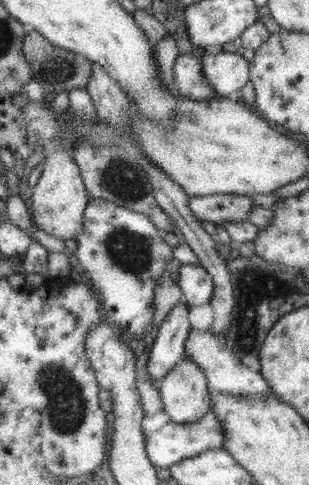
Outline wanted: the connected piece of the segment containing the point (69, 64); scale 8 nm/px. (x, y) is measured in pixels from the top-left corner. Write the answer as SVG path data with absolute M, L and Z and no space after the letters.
M26 32L25 38L24 43L22 43L22 52L24 52L26 62L29 62L33 79L38 81L42 87L46 100L50 101L62 91L70 91L74 88L85 89L88 80L92 77L92 62L86 57L78 55L78 53L56 47L38 32Z

